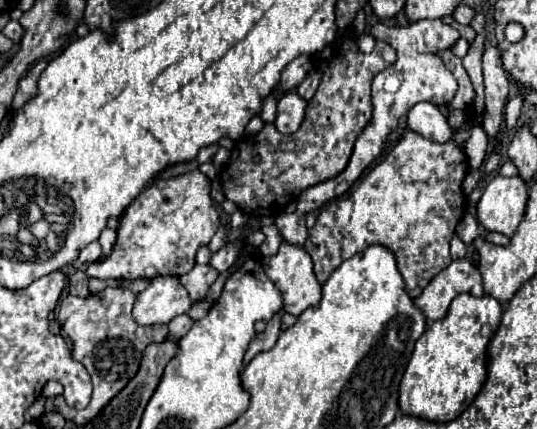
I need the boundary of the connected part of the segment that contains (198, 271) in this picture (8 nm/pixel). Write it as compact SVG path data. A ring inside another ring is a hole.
M195 265L187 275L181 275L181 285L187 289L191 303L199 303L205 299L211 283L217 279L217 271L211 265Z

